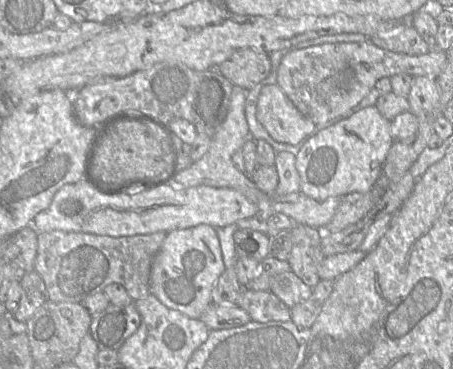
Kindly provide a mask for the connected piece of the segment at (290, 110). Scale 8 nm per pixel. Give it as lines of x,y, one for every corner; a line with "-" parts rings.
277,84
262,88
257,102
256,118
274,140
291,145
298,144
316,127

